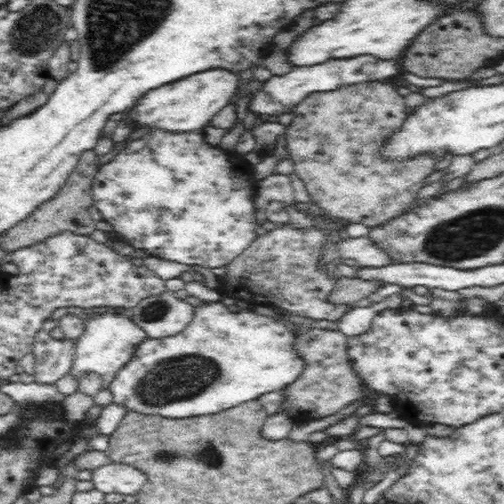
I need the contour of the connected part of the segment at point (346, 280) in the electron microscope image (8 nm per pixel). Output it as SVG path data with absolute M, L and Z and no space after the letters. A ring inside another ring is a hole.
M341 277L336 283L334 290L329 294L327 303L336 306L337 304L351 304L362 300L376 292L382 284L381 280L364 280L363 278Z

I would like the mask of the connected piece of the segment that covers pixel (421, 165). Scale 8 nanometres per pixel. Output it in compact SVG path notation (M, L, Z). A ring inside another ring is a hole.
M362 82L340 86L338 90L316 92L304 98L292 111L295 116L287 126L284 144L288 158L294 163L295 174L302 179L306 194L310 194L317 206L332 218L342 218L348 222L360 222L372 229L406 213L414 204L418 190L426 186L426 178L434 173L434 166L440 160L436 154L423 151L411 158L389 158L388 146L394 142L394 136L408 121L408 108L404 96L398 93L398 86L386 82Z

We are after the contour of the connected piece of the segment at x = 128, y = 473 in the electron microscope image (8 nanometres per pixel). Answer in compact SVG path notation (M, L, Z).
M110 463L92 470L91 482L95 489L105 494L135 495L148 480L145 471L122 463Z

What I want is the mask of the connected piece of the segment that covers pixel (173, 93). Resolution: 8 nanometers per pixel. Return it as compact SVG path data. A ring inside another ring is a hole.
M219 67L213 70L206 70L205 72L198 72L192 76L183 78L181 81L173 82L173 85L162 86L161 89L154 90L152 93L145 97L136 108L130 110L130 115L126 122L130 122L133 127L150 127L161 128L162 130L169 130L170 132L192 132L203 129L204 126L208 126L211 117L220 112L224 106L231 102L231 99L238 92L238 80L240 80L240 73L236 71L230 71L224 67Z

